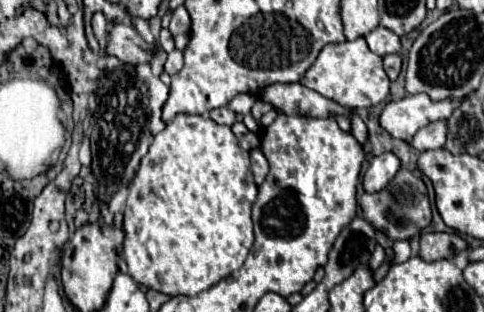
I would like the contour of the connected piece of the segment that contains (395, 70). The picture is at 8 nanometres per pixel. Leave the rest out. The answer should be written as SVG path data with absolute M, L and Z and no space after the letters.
M397 53L385 55L385 57L383 57L383 67L385 67L389 79L395 81L395 79L399 77L399 71L401 71L401 57L399 57Z

